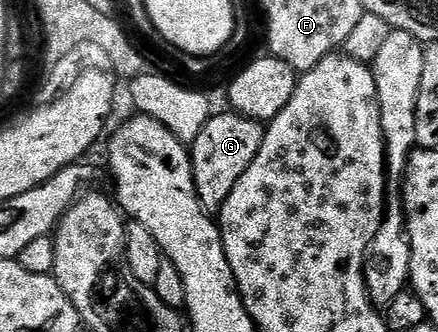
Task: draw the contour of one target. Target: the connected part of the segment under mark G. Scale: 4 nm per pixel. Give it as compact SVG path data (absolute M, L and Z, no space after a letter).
M237 112L225 113L215 113L210 117L189 147L196 192L203 206L211 212L217 212L224 200L228 200L228 192L232 192L232 188L236 188L236 180L248 172L248 164L256 160L256 152L260 152L260 144L266 135L263 123L258 119L245 118Z

